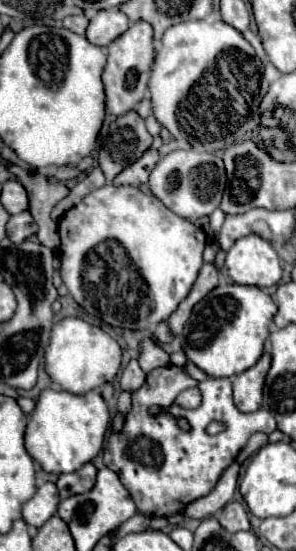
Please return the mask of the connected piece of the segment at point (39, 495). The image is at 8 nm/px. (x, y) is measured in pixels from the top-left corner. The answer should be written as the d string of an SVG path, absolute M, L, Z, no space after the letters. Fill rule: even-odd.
M43 483L37 493L23 505L23 519L29 525L41 527L55 511L59 505L59 491L55 483Z

